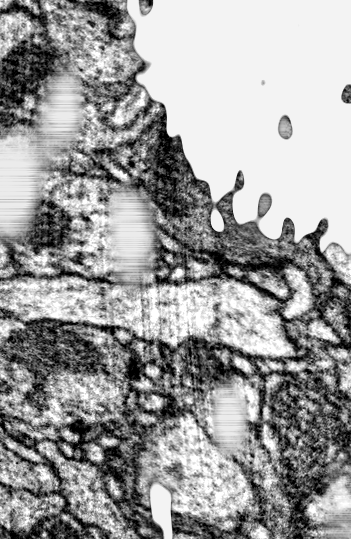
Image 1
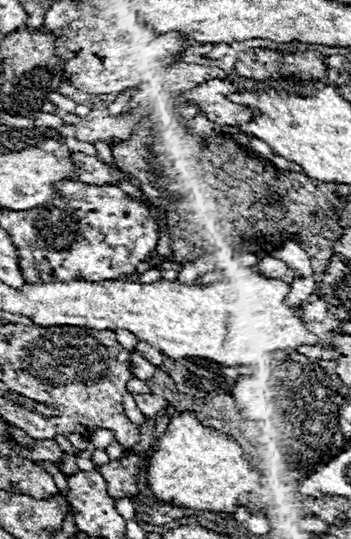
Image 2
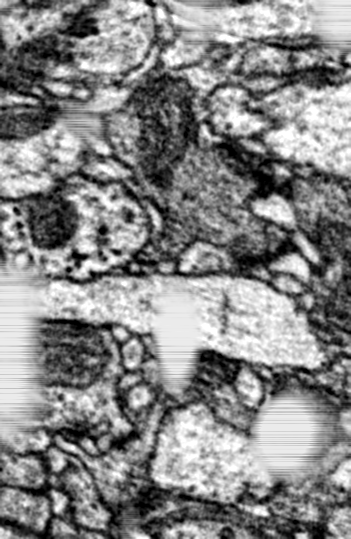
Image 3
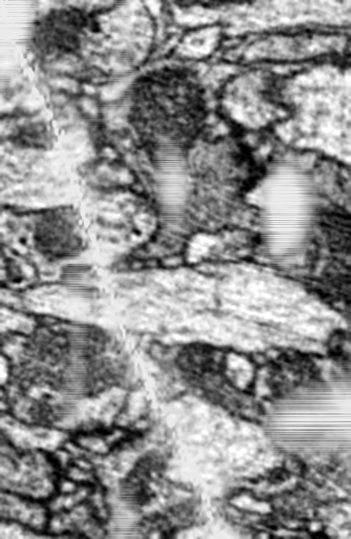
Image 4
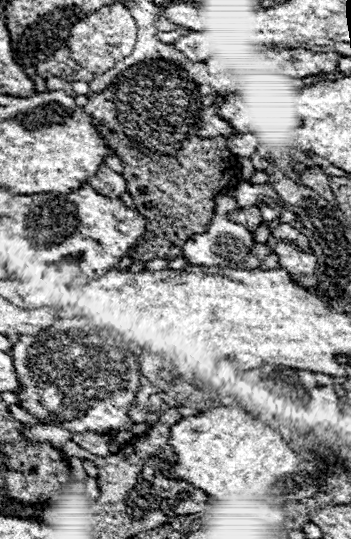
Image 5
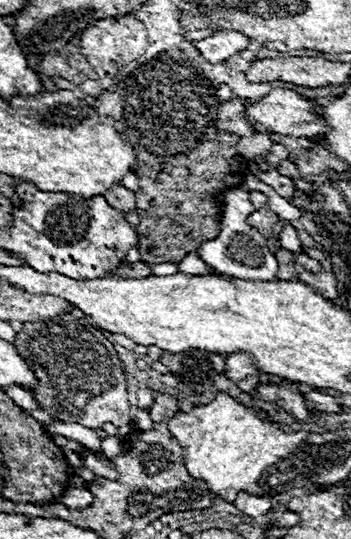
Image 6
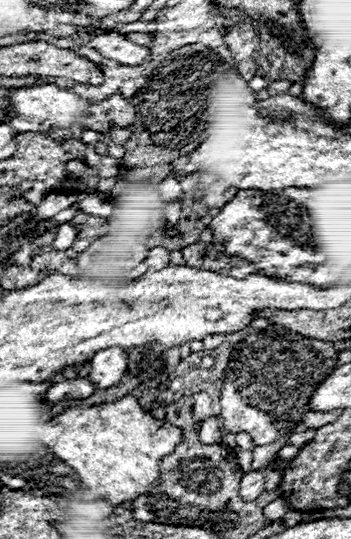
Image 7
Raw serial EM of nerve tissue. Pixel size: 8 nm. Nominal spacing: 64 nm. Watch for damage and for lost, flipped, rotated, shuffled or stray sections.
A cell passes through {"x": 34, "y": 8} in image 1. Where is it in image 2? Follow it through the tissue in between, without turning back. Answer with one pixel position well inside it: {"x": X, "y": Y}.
{"x": 37, "y": 3}

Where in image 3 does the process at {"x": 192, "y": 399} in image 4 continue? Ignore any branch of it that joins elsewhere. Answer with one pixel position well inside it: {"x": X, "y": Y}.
{"x": 212, "y": 462}

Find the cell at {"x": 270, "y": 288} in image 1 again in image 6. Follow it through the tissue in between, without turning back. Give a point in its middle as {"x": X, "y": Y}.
{"x": 324, "y": 283}

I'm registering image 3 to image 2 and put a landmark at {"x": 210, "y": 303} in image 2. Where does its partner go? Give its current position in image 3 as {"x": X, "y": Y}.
{"x": 206, "y": 297}

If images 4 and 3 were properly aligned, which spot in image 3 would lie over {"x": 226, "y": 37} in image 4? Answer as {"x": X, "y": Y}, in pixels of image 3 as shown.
{"x": 226, "y": 42}

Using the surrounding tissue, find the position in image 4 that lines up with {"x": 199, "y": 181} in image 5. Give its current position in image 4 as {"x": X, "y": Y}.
{"x": 206, "y": 181}

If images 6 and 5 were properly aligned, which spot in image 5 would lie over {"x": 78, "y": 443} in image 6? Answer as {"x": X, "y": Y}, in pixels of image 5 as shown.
{"x": 83, "y": 448}

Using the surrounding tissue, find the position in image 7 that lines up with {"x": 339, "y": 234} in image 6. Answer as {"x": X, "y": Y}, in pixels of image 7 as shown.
{"x": 15, "y": 232}

